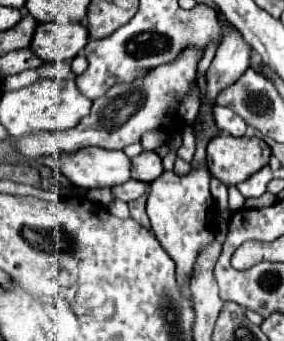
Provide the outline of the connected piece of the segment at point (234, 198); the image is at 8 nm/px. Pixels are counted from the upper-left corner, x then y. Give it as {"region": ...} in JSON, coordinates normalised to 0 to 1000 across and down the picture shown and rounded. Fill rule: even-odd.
{"region":[[[831,545],[803,548],[803,595],[817,622],[849,613],[859,601],[863,581],[845,569]]]}

